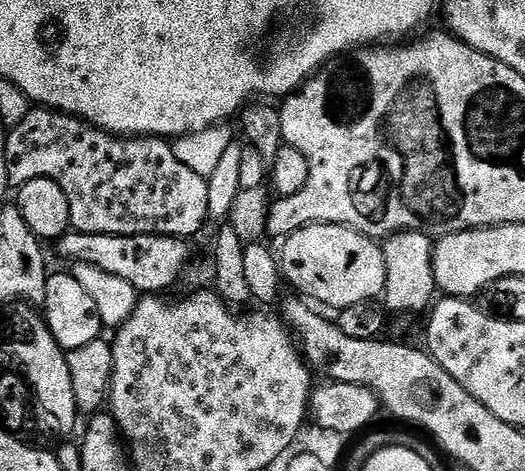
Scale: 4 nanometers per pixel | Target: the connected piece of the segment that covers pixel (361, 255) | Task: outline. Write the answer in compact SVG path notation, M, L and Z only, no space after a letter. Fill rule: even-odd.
M311 223L308 227L302 227L298 231L285 236L280 251L280 266L287 284L295 287L293 289L299 296L307 300L315 299L326 307L341 309L348 305L357 305L359 301L378 299L385 289L385 253L375 240L368 235L362 235L351 227L341 227L339 223Z

